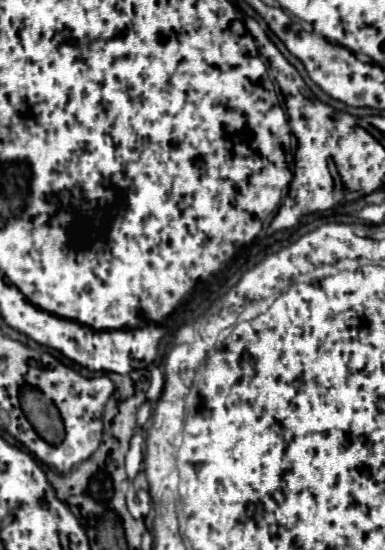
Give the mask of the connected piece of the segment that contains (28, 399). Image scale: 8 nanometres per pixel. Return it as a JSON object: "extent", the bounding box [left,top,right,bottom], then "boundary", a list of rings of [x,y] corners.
{"extent":[18,385,64,445],"boundary":[[[22,385],[18,397],[24,415],[28,417],[36,433],[40,433],[40,437],[44,437],[44,441],[48,441],[50,445],[60,445],[60,441],[64,439],[64,425],[56,405],[32,385]]]}

